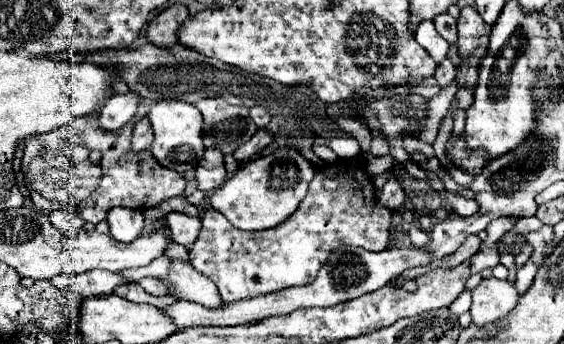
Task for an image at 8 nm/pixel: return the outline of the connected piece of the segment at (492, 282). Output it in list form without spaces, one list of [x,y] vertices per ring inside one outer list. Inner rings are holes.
[[[485,278],[475,290],[471,290],[473,304],[471,304],[471,318],[477,326],[487,326],[505,318],[519,300],[519,294],[509,280]]]

